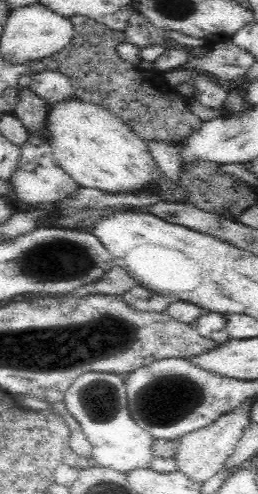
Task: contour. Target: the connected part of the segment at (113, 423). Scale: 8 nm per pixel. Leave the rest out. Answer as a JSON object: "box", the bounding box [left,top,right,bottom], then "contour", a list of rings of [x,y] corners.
{"box":[63,371,154,474],"contour":[[[87,371],[68,387],[63,399],[67,410],[81,424],[92,446],[92,464],[124,474],[133,469],[150,467],[154,458],[153,437],[130,416],[126,385],[119,374]]]}

